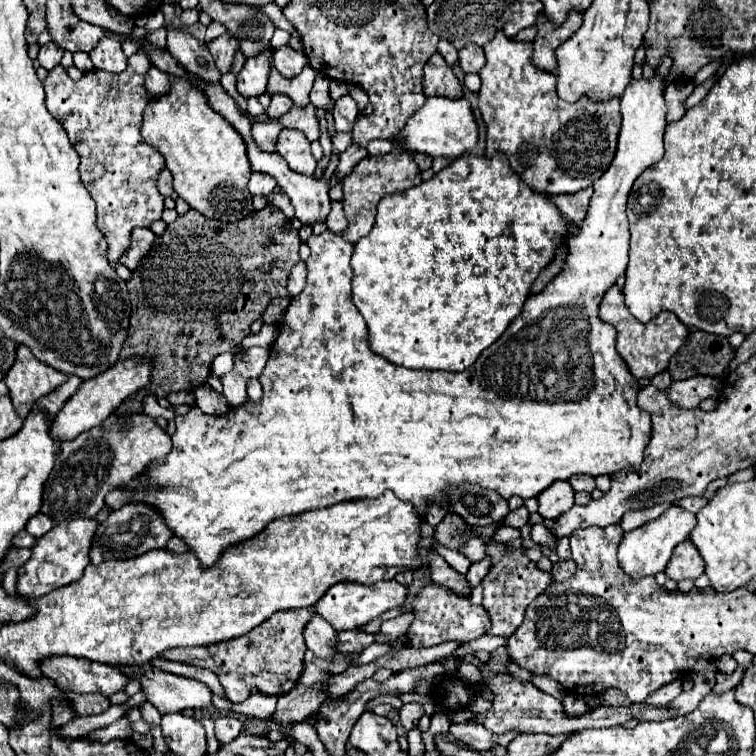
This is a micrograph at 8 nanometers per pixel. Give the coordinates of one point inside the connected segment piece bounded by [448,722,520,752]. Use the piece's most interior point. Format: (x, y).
(475, 736)

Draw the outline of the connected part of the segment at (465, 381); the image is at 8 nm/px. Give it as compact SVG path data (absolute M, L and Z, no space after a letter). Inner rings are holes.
M672 54L664 56L660 66L654 70L652 80L640 78L640 80L632 80L628 84L624 96L620 98L624 120L622 120L622 128L620 128L620 136L618 136L616 156L614 156L612 164L608 166L608 170L602 174L602 178L596 180L596 184L594 184L594 196L590 200L588 216L586 216L584 224L580 226L578 234L574 238L570 238L570 242L568 242L570 254L568 254L568 260L566 260L560 276L556 276L546 286L544 292L530 296L524 302L520 316L516 316L516 320L512 320L512 324L506 328L504 336L500 336L500 340L496 340L496 344L492 344L492 348L488 348L488 352L480 354L480 360L476 360L476 364L472 364L472 368L468 368L460 374L458 372L428 372L428 370L396 368L394 364L388 364L388 360L380 360L380 356L376 356L368 348L368 340L364 340L364 336L368 336L368 328L366 328L364 318L360 316L358 308L352 304L354 272L350 266L350 256L354 252L354 244L346 242L340 234L334 234L330 230L326 230L320 236L312 234L306 242L310 246L310 258L306 260L306 266L308 266L306 288L296 298L290 300L290 306L284 312L284 318L280 320L280 326L278 326L278 338L274 340L274 344L270 348L268 364L258 378L262 384L262 392L264 392L262 400L260 402L246 400L242 406L230 408L222 416L208 416L202 410L198 410L198 406L192 406L192 410L184 416L176 416L174 418L176 432L172 434L170 454L166 454L160 460L150 462L144 472L134 476L124 486L124 488L132 490L132 494L128 496L128 502L130 504L146 504L146 506L152 506L154 510L158 510L158 514L164 518L164 522L172 530L172 534L182 538L186 542L188 550L192 550L196 554L200 566L212 568L220 560L220 554L224 554L224 550L228 550L230 546L238 546L244 540L254 538L276 518L302 514L312 508L314 510L328 508L338 502L346 502L346 500L354 500L354 498L376 498L382 494L382 490L392 490L400 500L412 502L418 508L418 512L424 516L426 508L428 508L428 500L434 500L436 504L448 508L448 504L444 504L444 496L440 496L440 492L444 492L444 488L448 488L448 484L472 482L472 484L480 484L482 488L496 490L504 500L508 500L512 496L520 496L522 500L528 500L528 498L536 498L552 482L568 480L572 474L600 476L600 474L616 474L622 470L636 472L640 468L640 462L644 460L644 448L652 436L652 422L650 422L650 414L646 410L640 410L640 406L638 406L638 400L636 400L638 390L640 390L638 380L628 372L628 366L624 364L622 356L614 348L616 330L598 318L598 306L600 306L606 290L616 282L616 278L620 274L624 274L626 264L628 264L630 232L628 232L628 218L626 218L626 202L628 202L632 184L640 176L640 172L644 172L648 166L656 164L664 156L664 144L662 144L662 136L664 136L664 128L666 128L666 104L664 104L666 84L664 84L664 80L670 74L670 66L672 66Z

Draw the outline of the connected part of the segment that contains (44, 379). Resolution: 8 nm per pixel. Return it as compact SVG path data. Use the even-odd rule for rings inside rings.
M18 346L16 354L16 364L8 370L4 382L10 388L10 398L16 414L26 418L32 410L32 404L62 386L66 376L54 368L48 368L46 364L40 364L40 360L36 360L24 346Z

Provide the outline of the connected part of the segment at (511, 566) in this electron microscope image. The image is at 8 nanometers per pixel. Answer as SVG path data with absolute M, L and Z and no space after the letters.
M488 540L486 542L486 554L492 556L492 568L486 574L486 578L482 580L482 588L484 588L482 606L488 612L490 622L492 622L492 626L486 634L510 638L518 630L518 626L522 624L526 606L552 584L552 574L542 572L534 562L530 562L526 558L524 548L508 550L504 544L496 544L496 542Z

